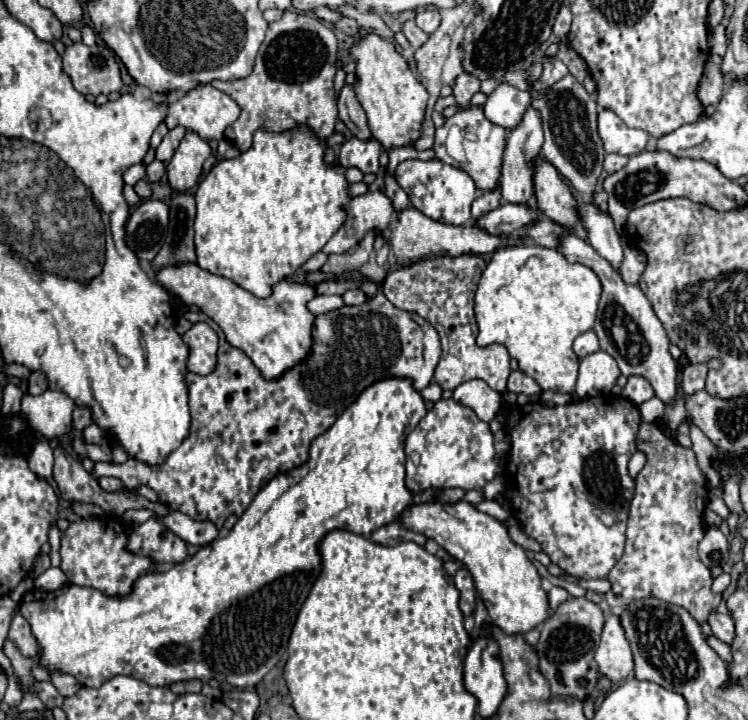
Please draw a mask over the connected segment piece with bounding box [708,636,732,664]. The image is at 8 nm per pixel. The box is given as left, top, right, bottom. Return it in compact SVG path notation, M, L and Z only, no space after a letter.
M708 638L708 644L714 648L714 652L724 660L724 662L728 662L728 664L732 664L732 650L730 650L730 646L728 644L724 644L724 642L720 642L718 638Z

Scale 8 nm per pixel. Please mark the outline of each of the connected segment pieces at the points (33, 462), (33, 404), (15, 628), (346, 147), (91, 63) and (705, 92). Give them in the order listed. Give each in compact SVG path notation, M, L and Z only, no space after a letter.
M42 440L42 442L38 442L32 448L32 454L30 454L28 464L30 464L30 470L36 472L38 476L42 476L44 480L50 480L52 478L54 456L52 456L52 448L50 448L48 440Z
M46 390L40 396L24 394L22 398L22 416L28 420L30 428L48 434L48 438L70 434L72 410L74 402L66 394L54 390Z
M20 610L14 612L14 618L10 622L10 632L8 632L8 638L16 642L16 646L20 648L20 652L24 656L30 656L30 658L36 658L38 654L38 644L30 632L30 624L26 622L26 618L20 614Z
M350 138L342 144L338 152L338 162L344 168L358 168L362 174L376 174L378 172L378 154L380 154L380 144L376 140L362 142L358 138Z
M72 44L66 48L64 56L62 56L62 68L64 72L70 76L74 88L80 94L110 94L110 92L118 92L122 88L122 80L120 80L120 66L118 60L114 56L114 52L106 46L106 44L96 44L96 46L86 46L86 44Z
M710 56L704 68L704 76L698 84L698 100L702 106L710 106L710 104L718 104L720 96L724 92L724 74L720 72L720 56Z

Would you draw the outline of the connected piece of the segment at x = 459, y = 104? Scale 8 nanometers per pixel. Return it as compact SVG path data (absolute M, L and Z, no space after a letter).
M460 74L456 84L454 84L454 98L456 98L456 108L458 110L468 110L472 104L470 104L470 98L480 90L480 82L470 76L470 74Z

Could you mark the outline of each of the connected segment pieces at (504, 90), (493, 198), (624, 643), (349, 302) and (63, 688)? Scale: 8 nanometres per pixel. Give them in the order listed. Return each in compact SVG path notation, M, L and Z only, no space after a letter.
M500 82L492 94L488 94L484 108L484 114L490 122L510 130L520 120L530 104L530 94L518 90L516 86L508 82Z
M492 190L492 192L482 192L474 204L472 204L472 220L478 222L484 214L492 212L494 208L500 206L500 190Z
M612 616L604 624L602 642L596 650L596 664L600 668L600 674L612 680L614 684L622 682L634 668L630 644L624 636L624 630L618 622L618 616Z
M348 290L348 292L342 296L342 300L344 300L346 306L360 306L360 304L366 302L366 296L364 296L364 292L360 292L360 290Z
M52 672L50 676L52 676L52 684L58 688L58 692L60 692L62 696L72 696L72 694L76 694L78 688L80 688L78 680L76 680L74 676L70 676L70 674Z

